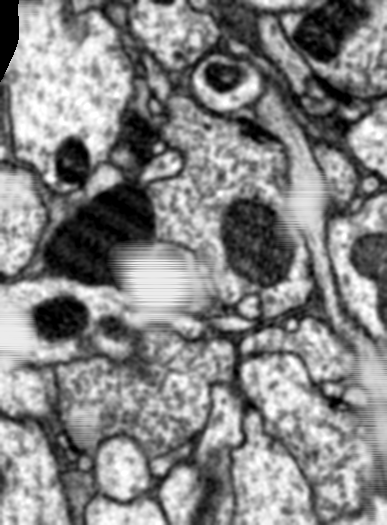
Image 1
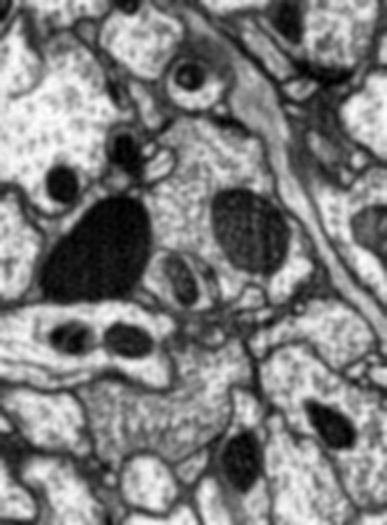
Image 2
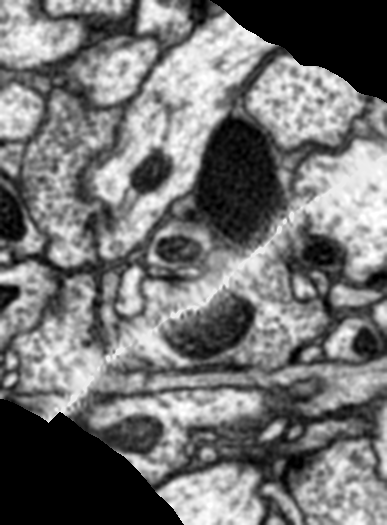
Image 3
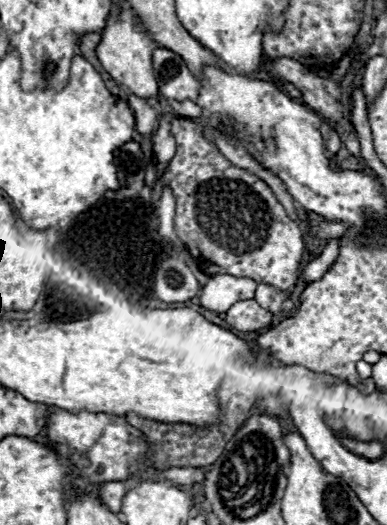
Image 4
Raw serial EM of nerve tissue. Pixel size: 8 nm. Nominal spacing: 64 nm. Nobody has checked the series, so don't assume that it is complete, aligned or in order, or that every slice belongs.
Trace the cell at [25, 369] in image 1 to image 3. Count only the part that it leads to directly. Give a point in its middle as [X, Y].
[111, 72]

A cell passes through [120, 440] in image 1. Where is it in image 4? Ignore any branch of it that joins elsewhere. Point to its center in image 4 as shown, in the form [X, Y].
[157, 511]

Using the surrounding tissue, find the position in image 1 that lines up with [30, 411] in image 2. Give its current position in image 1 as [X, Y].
[12, 388]

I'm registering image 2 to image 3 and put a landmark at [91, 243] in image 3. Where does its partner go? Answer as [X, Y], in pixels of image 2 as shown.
[221, 358]

